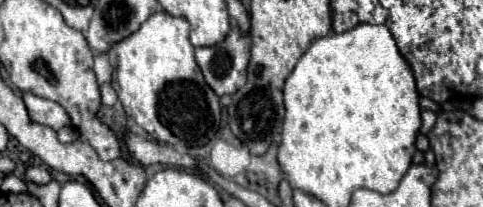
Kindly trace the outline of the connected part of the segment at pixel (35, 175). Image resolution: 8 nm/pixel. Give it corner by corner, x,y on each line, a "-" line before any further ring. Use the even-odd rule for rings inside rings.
28,166
26,168
26,180
34,182
34,184
48,184
52,178
50,178
48,170
44,170
40,166

